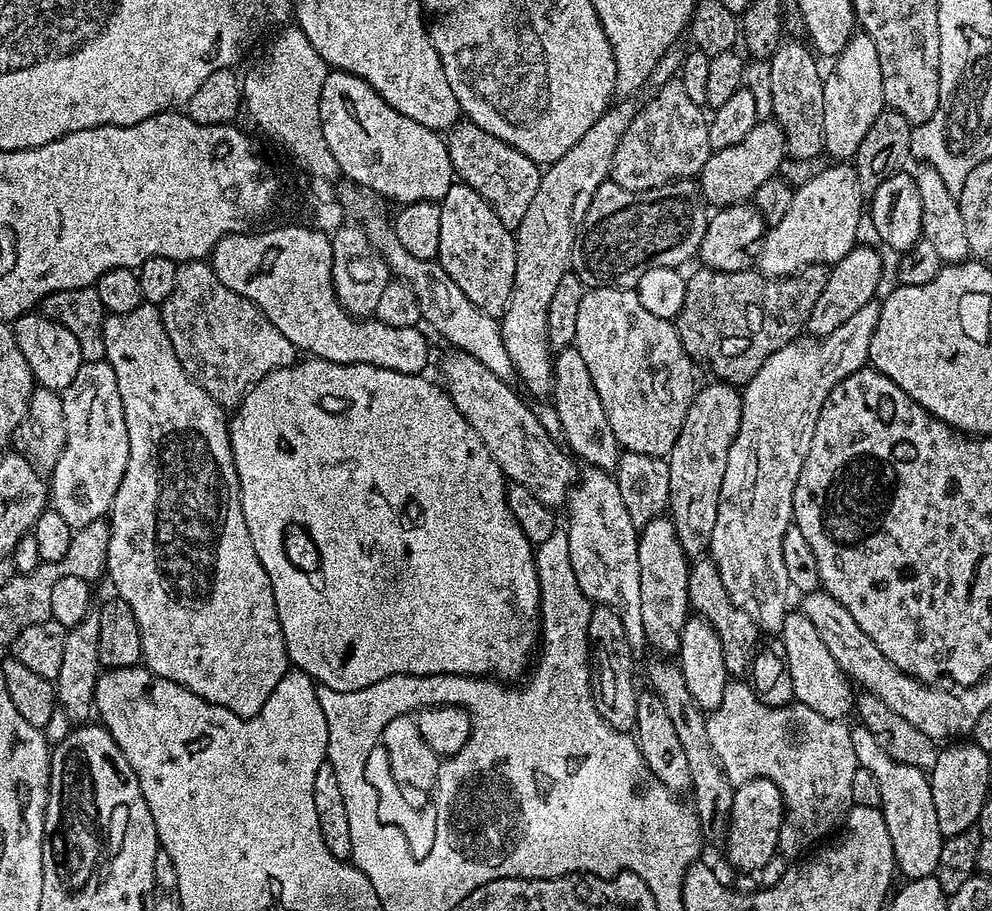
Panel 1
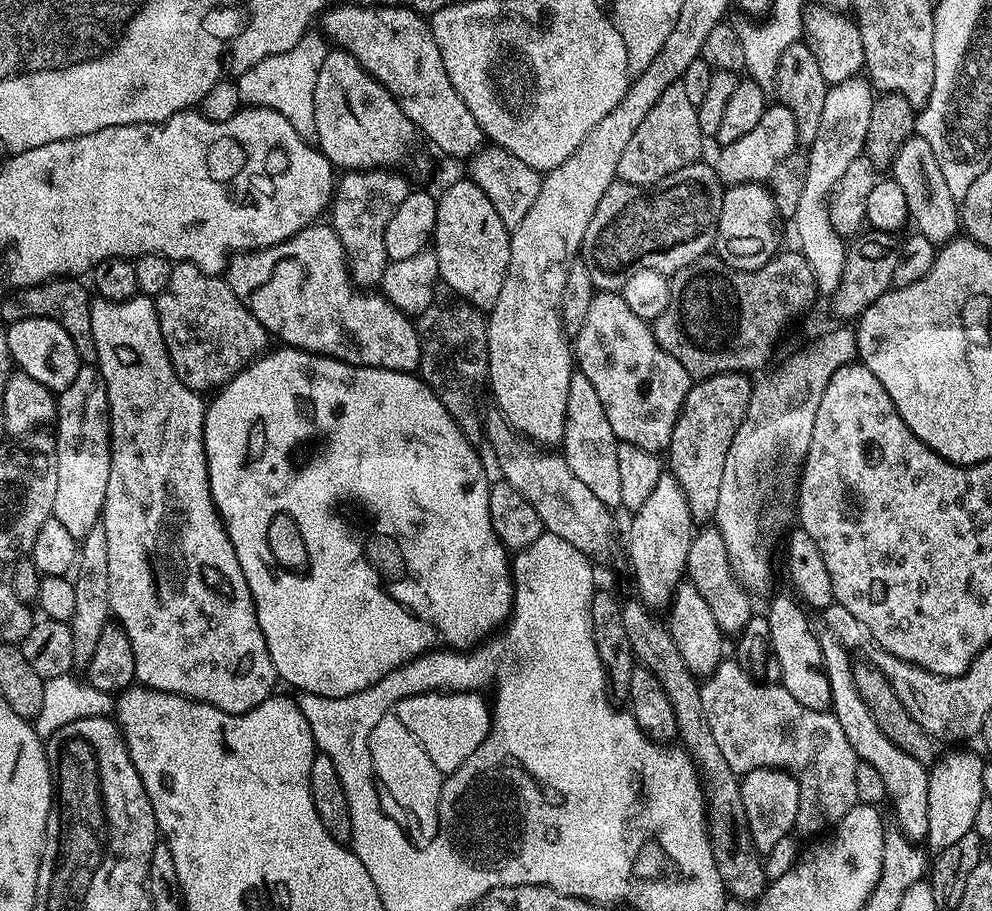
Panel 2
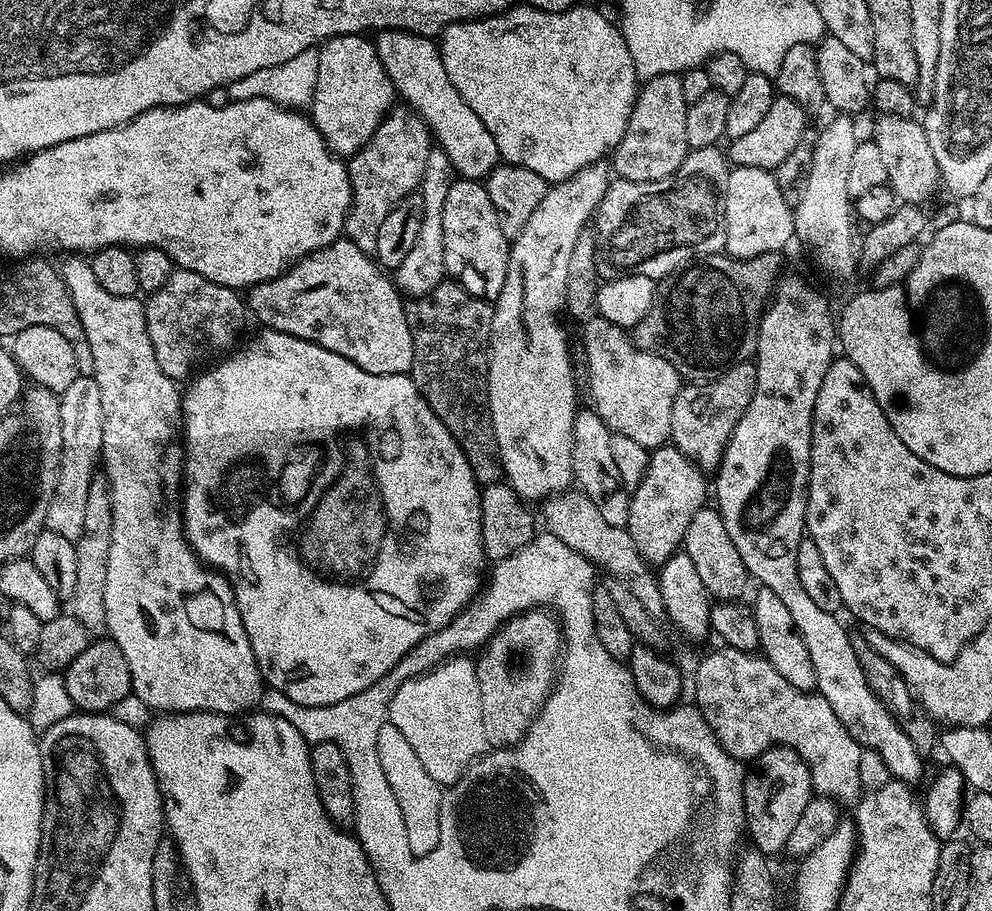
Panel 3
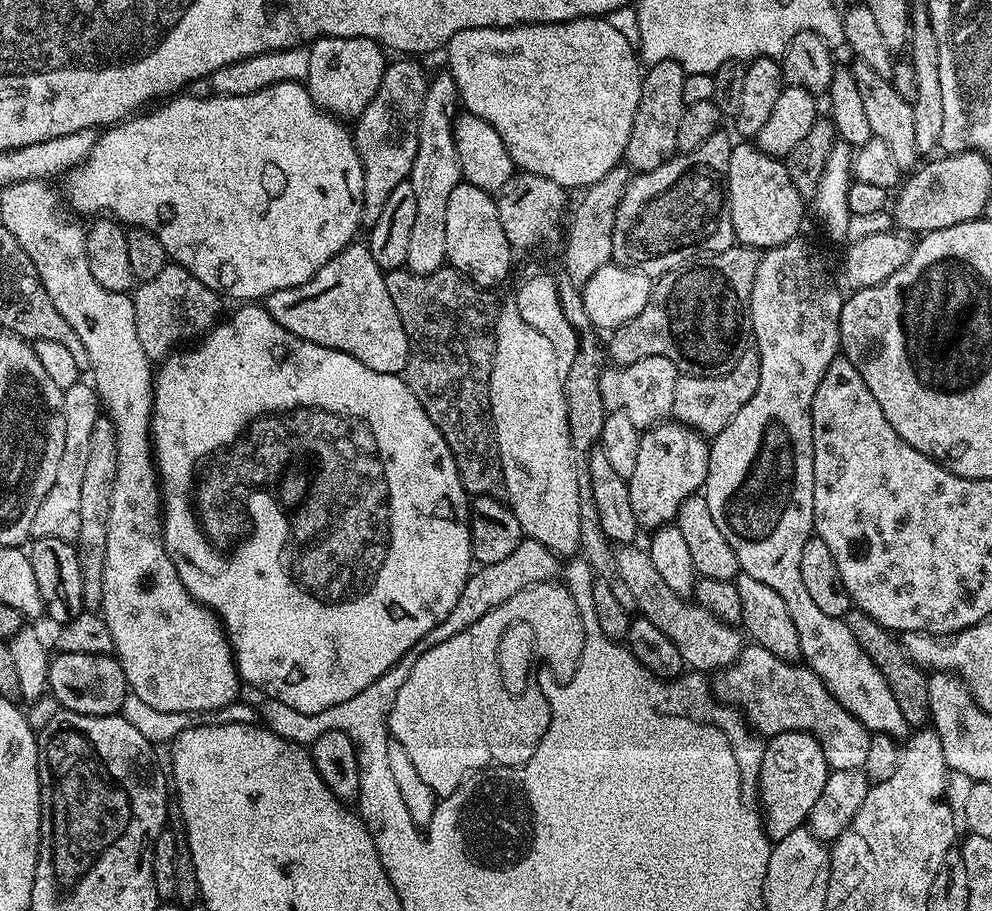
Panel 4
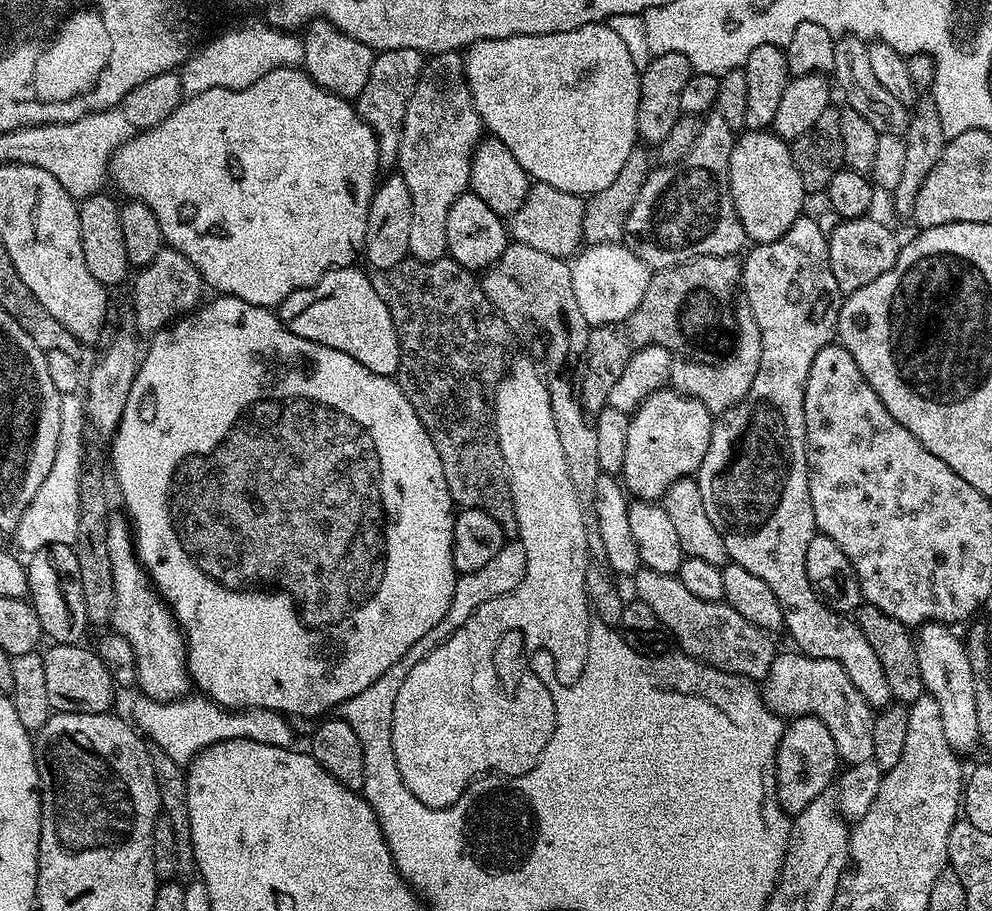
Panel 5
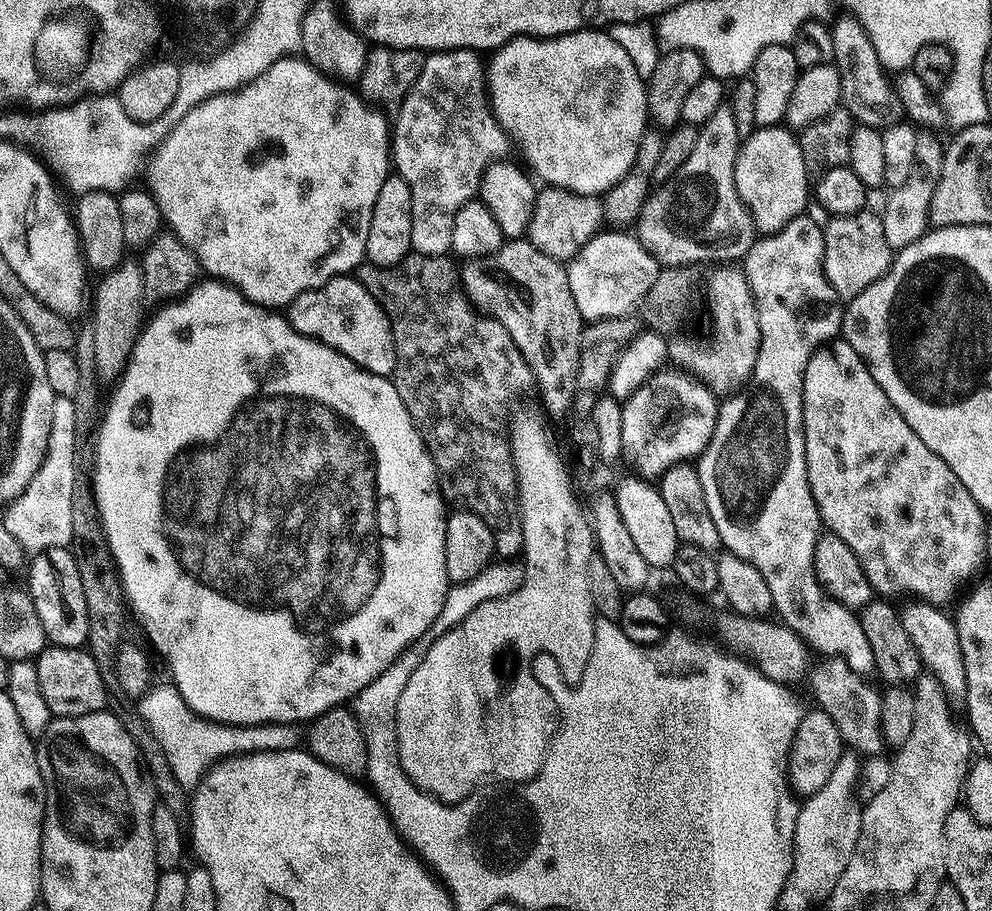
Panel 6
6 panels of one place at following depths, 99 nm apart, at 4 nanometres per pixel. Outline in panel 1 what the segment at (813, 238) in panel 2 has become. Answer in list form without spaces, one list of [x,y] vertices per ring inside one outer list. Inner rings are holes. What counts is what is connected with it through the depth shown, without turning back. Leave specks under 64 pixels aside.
[[[853,34],[848,45],[839,56],[835,57],[836,73],[824,76],[824,109],[822,110],[822,122],[824,123],[824,152],[832,155],[836,162],[848,162],[853,159],[855,151],[861,145],[862,138],[873,125],[880,112],[885,110],[884,91],[882,90],[882,66],[878,58],[878,50],[874,46],[872,37],[863,34]]]

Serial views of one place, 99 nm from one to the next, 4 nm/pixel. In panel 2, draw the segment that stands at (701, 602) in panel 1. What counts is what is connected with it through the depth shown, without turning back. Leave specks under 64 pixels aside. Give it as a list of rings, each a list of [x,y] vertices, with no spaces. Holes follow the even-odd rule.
[[[704,526],[693,535],[690,542],[690,554],[686,554],[687,583],[698,589],[698,594],[710,606],[714,613],[714,622],[725,634],[739,634],[750,622],[754,614],[753,597],[738,582],[734,570],[730,566],[730,554],[726,552],[726,541],[715,526]]]

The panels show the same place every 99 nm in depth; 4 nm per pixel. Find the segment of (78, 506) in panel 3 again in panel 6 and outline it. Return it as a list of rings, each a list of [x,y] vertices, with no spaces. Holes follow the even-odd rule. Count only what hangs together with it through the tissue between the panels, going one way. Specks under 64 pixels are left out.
[[[57,395],[52,407],[52,421],[48,431],[48,448],[34,478],[5,507],[2,522],[25,550],[25,553],[50,551],[51,548],[68,548],[72,543],[71,502],[78,487],[76,480],[75,410],[71,399]]]

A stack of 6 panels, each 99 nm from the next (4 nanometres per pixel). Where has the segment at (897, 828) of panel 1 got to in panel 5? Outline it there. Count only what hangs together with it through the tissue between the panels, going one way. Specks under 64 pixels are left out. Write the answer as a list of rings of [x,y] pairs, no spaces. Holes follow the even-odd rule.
[[[808,215],[799,216],[782,238],[756,244],[752,249],[749,247],[748,257],[743,257],[740,269],[742,296],[748,299],[745,300],[746,306],[754,314],[754,322],[758,322],[762,334],[762,362],[746,398],[713,423],[710,446],[706,458],[700,463],[698,479],[706,515],[718,526],[731,563],[746,566],[750,574],[762,578],[762,582],[774,590],[774,598],[778,598],[778,606],[782,606],[784,628],[796,643],[793,645],[805,656],[837,660],[846,674],[850,674],[850,682],[858,686],[858,694],[866,698],[870,707],[879,710],[893,703],[893,698],[890,682],[886,682],[886,673],[882,671],[882,662],[878,662],[878,654],[874,654],[874,646],[866,642],[866,634],[862,634],[855,619],[826,607],[810,586],[810,578],[806,578],[806,546],[810,546],[810,538],[818,529],[808,489],[804,395],[814,356],[818,350],[833,343],[836,336],[842,303],[838,278],[834,278],[834,270],[830,270],[829,233],[823,232],[819,222]]]

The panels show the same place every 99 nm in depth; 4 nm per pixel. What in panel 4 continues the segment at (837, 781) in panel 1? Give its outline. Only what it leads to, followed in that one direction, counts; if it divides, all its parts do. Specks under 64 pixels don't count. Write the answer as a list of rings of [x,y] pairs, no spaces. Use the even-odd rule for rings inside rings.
[[[749,643],[733,664],[721,668],[715,673],[714,679],[711,681],[710,687],[716,699],[739,709],[743,719],[761,737],[771,738],[783,732],[809,732],[822,746],[822,754],[826,754],[829,769],[863,769],[866,754],[870,750],[870,733],[864,729],[862,722],[858,722],[858,718],[854,718],[854,714],[850,714],[839,704],[834,698],[834,694],[822,682],[822,678],[818,674],[814,674],[812,669],[803,663],[783,660],[770,654],[770,650]]]

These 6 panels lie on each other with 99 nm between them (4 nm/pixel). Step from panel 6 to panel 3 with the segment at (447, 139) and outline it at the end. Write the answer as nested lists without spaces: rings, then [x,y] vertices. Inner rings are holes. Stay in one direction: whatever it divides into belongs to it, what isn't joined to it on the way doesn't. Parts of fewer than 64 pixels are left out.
[[[439,146],[433,147],[430,158],[426,158],[426,170],[422,170],[422,182],[418,189],[418,194],[424,200],[422,227],[418,229],[418,238],[414,238],[414,246],[410,246],[406,258],[394,270],[394,283],[405,297],[425,296],[434,290],[434,286],[445,283],[446,238],[442,238],[442,210],[453,179],[450,158],[446,158]]]

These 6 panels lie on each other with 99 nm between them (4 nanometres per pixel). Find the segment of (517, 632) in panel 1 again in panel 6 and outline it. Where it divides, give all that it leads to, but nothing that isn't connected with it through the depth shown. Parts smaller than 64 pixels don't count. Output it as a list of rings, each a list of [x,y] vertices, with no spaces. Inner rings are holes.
[[[215,278],[201,279],[183,296],[157,308],[160,309],[153,316],[151,313],[145,319],[140,335],[136,337],[136,344],[132,347],[132,353],[115,381],[116,389],[113,390],[109,400],[107,397],[94,431],[96,461],[92,464],[90,489],[96,503],[104,541],[108,545],[112,563],[119,573],[124,599],[131,615],[133,617],[136,615],[137,622],[144,627],[144,632],[152,643],[151,651],[153,653],[156,651],[164,659],[165,666],[172,671],[171,683],[176,686],[178,694],[196,716],[209,722],[228,725],[299,725],[301,722],[311,722],[326,710],[347,705],[362,689],[370,686],[370,682],[374,682],[374,678],[378,678],[378,674],[382,674],[386,666],[390,666],[398,659],[406,646],[410,646],[415,640],[422,638],[426,630],[430,630],[430,622],[438,618],[438,610],[442,610],[442,602],[446,602],[446,594],[450,587],[446,574],[446,511],[444,512],[446,501],[440,493],[440,478],[436,471],[436,463],[430,458],[414,417],[408,413],[402,398],[398,398],[398,390],[389,377],[370,374],[338,350],[314,338],[298,334],[298,330],[294,330],[294,326],[279,311],[250,302],[237,288]]]

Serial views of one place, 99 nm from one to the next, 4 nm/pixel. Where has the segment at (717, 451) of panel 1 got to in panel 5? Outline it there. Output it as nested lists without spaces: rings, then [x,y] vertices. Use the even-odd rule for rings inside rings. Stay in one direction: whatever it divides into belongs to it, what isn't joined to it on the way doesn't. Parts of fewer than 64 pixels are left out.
[[[747,306],[735,309],[734,347],[731,352],[727,358],[710,364],[703,364],[700,360],[673,359],[668,375],[671,387],[684,396],[692,396],[702,402],[702,406],[706,406],[710,413],[728,412],[738,402],[742,402],[742,398],[746,398],[750,386],[754,386],[754,378],[762,362],[762,334],[758,330],[758,322],[754,322],[754,314]]]

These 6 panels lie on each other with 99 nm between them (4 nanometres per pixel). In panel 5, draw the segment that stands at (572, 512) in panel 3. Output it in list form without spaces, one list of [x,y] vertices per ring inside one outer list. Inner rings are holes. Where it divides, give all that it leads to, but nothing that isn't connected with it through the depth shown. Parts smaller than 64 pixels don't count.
[[[643,566],[636,572],[634,583],[635,599],[646,602],[646,606],[658,614],[658,622],[668,628],[669,637],[680,643],[677,644],[679,651],[723,672],[746,676],[753,682],[763,681],[767,676],[778,654],[778,647],[772,641],[775,639],[764,628],[742,618],[727,602],[702,602],[702,598],[694,598],[694,594],[682,586],[675,574],[662,574]]]

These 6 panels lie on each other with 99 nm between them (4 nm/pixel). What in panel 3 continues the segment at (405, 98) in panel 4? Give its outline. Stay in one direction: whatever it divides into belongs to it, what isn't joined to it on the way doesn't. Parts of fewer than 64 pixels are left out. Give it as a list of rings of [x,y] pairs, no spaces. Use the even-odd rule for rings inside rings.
[[[393,106],[382,118],[378,130],[353,156],[347,157],[352,204],[344,219],[343,235],[358,250],[375,253],[378,246],[378,226],[403,196],[413,195],[422,182],[426,158],[434,147],[428,124],[415,110],[407,106]]]

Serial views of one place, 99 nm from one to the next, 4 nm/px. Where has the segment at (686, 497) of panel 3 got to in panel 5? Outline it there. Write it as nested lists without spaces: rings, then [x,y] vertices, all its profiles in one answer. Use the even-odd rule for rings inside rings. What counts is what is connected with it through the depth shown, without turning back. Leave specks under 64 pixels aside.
[[[665,386],[660,391],[650,394],[635,412],[631,413],[626,434],[626,462],[622,473],[622,483],[636,500],[659,501],[683,476],[699,473],[702,458],[706,458],[706,450],[710,446],[713,413],[702,406],[692,396],[684,396],[680,392]]]

